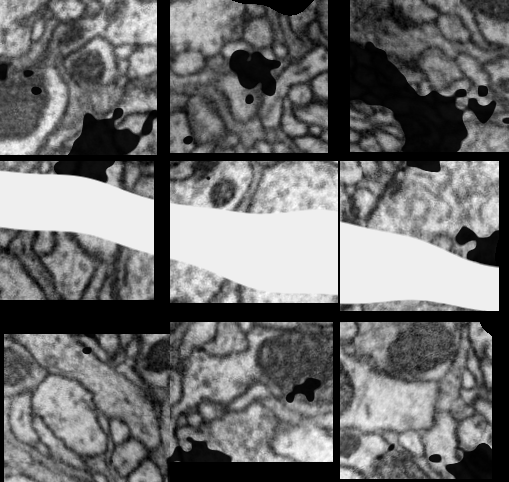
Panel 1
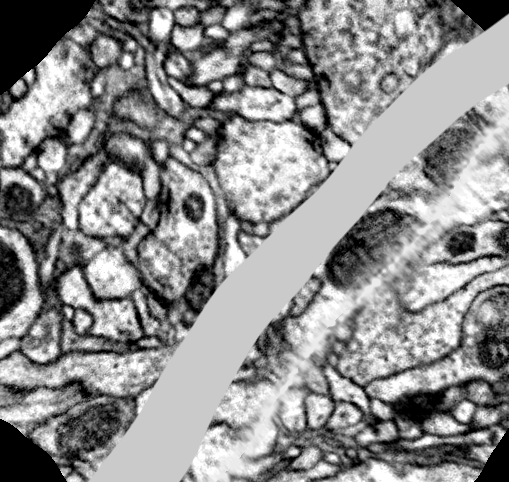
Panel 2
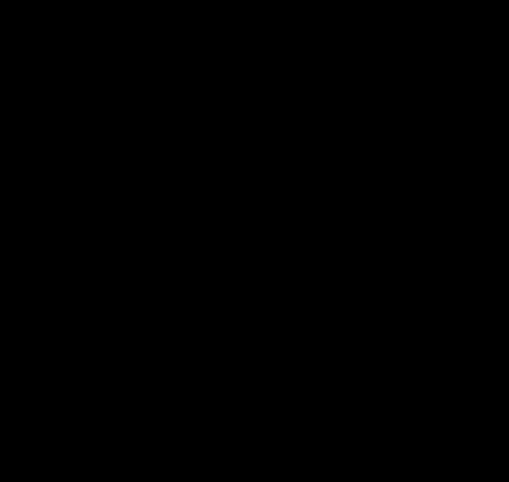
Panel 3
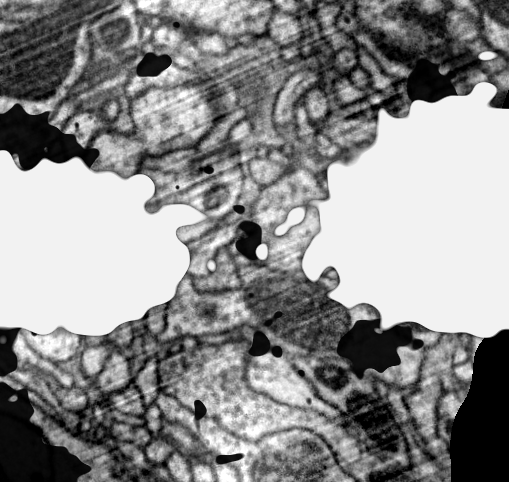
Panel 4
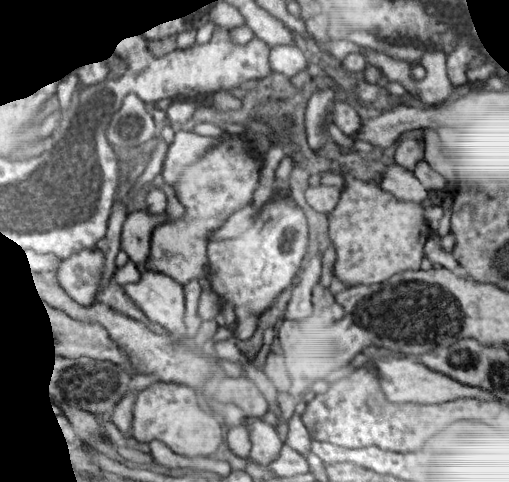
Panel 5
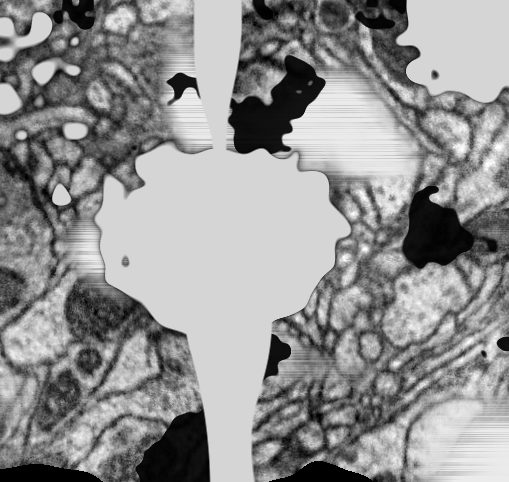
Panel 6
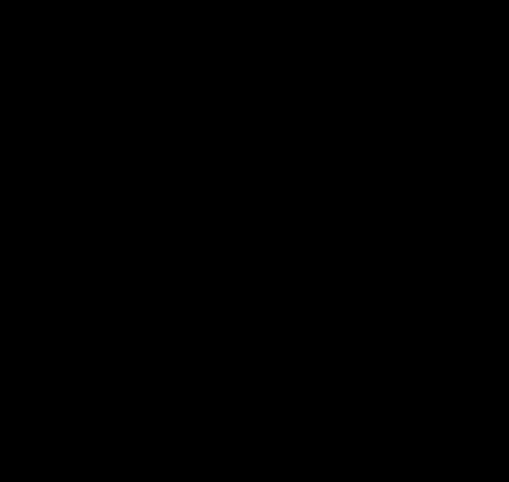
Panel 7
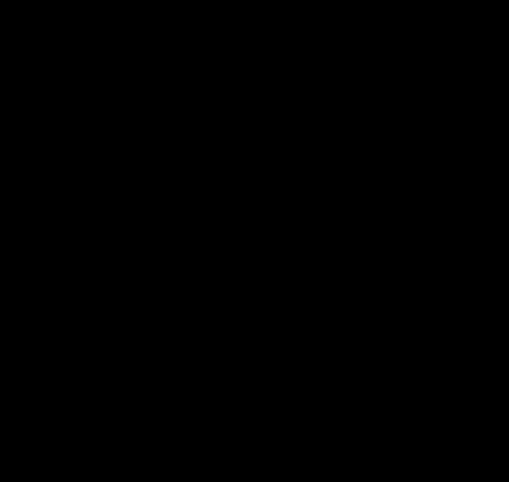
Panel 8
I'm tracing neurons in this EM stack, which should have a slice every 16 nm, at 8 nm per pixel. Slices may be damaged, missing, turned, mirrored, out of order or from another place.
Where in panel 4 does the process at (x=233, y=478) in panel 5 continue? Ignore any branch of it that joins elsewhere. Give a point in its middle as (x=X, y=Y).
(x=73, y=400)

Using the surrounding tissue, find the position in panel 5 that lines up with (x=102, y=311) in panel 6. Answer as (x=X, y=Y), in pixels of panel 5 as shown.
(x=417, y=323)

